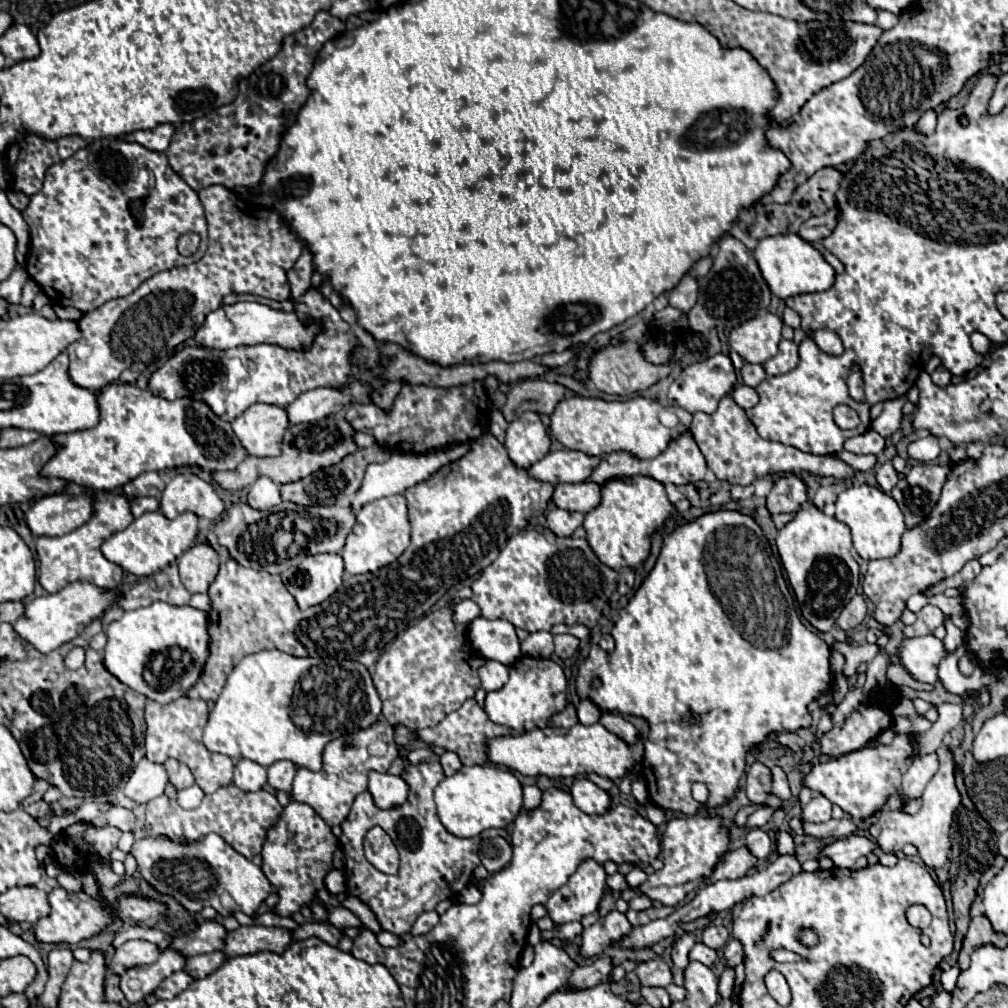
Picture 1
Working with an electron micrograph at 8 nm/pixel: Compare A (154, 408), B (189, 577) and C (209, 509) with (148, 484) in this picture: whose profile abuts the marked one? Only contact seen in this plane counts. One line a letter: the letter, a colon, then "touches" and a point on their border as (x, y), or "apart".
A: touches (139, 475)
B: apart
C: touches (163, 489)

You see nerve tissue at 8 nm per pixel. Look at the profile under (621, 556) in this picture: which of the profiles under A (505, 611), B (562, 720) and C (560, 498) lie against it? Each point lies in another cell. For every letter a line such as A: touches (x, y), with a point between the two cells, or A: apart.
A: touches (597, 557)
B: apart
C: touches (598, 504)

